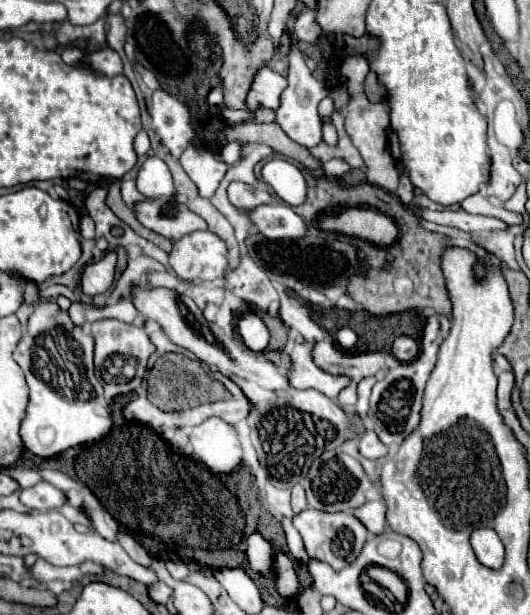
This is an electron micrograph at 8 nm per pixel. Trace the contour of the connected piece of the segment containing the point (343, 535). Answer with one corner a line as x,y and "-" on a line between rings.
306,508
306,510
292,516
292,524
296,526
296,530
302,536
306,554
312,560
320,560
320,562
330,564
334,570
342,570
344,566
348,566
356,560
356,556
360,554
360,550
366,542
366,534
368,534
364,524
352,512
330,514
330,512
324,512
324,510

